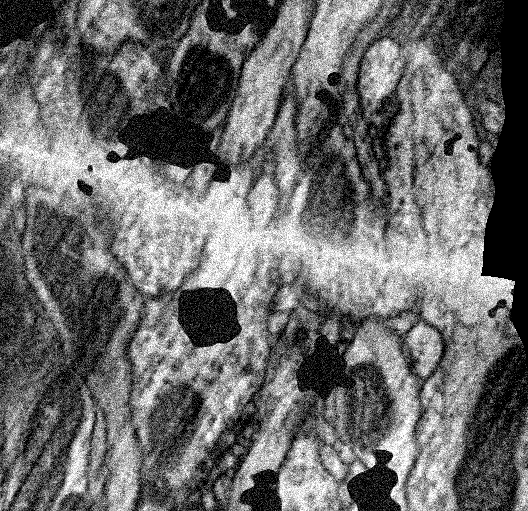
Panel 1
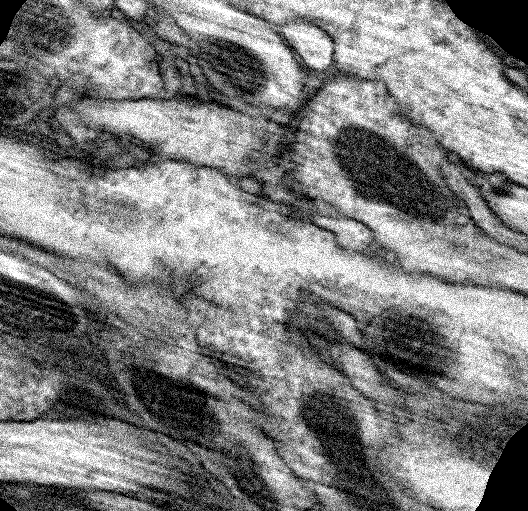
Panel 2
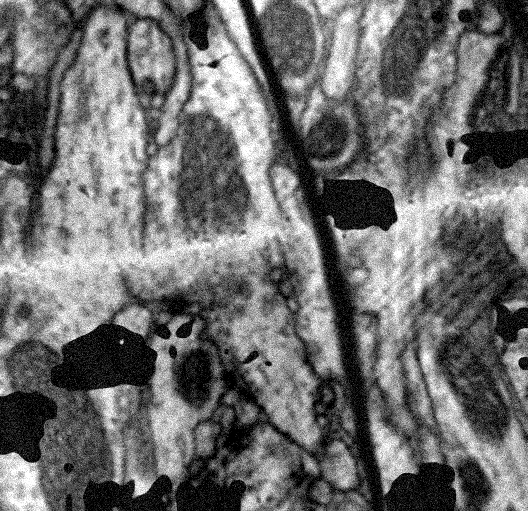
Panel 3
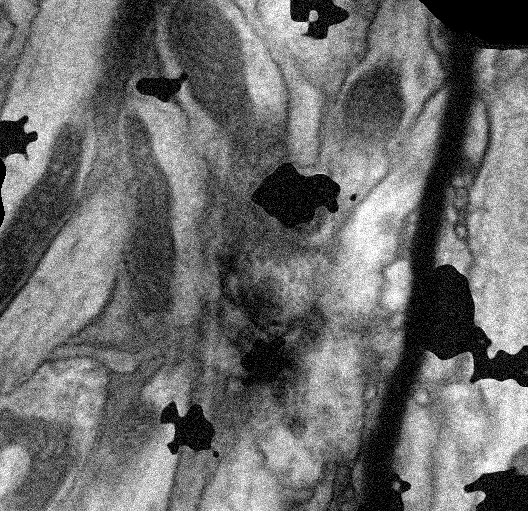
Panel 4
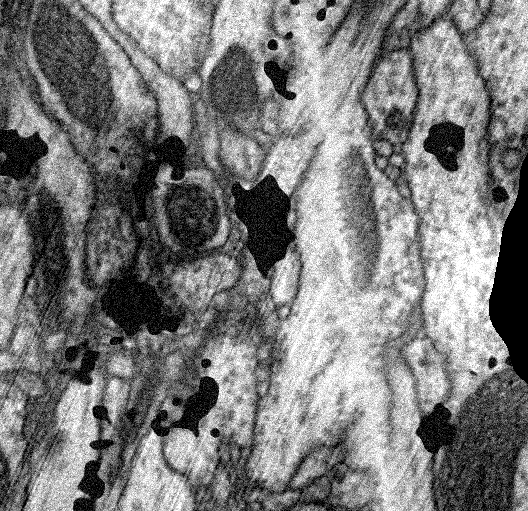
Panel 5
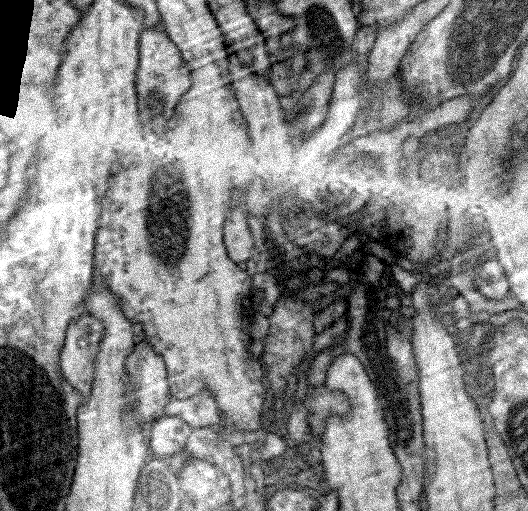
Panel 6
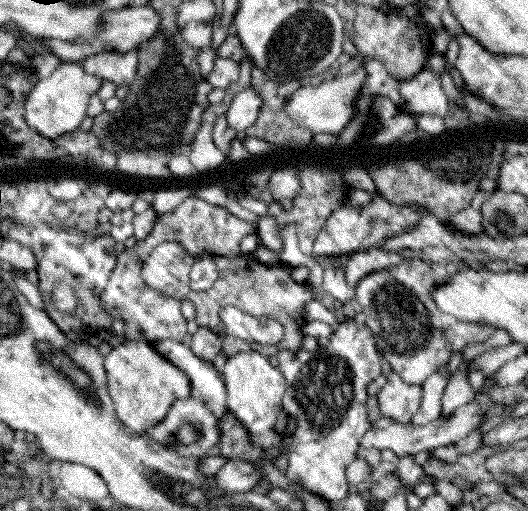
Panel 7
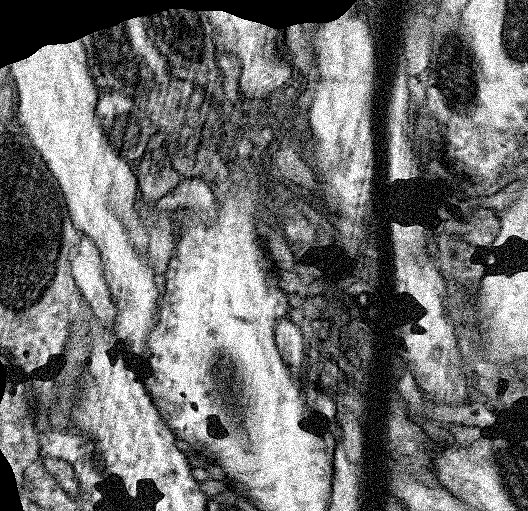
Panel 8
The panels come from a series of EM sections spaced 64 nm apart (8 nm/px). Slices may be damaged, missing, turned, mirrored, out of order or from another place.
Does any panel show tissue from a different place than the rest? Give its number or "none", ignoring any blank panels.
7

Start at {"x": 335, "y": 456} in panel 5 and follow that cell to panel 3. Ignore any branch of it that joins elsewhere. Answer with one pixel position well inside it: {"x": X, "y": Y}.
{"x": 247, "y": 415}

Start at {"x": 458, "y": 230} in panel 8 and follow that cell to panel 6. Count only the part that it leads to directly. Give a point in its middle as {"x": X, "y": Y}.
{"x": 492, "y": 282}

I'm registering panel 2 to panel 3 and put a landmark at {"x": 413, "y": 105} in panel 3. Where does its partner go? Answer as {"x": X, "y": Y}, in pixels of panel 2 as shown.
{"x": 292, "y": 411}

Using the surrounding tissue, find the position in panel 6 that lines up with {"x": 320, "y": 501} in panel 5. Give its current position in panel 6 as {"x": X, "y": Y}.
{"x": 197, "y": 455}

